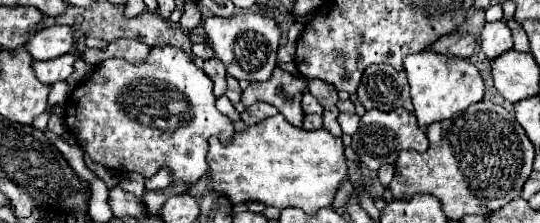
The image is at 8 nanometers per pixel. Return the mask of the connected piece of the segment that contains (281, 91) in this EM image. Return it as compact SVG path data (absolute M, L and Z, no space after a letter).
M274 69L272 77L268 81L254 81L248 85L246 91L242 91L242 103L244 107L250 107L256 101L264 101L274 105L288 123L292 123L294 127L302 127L302 107L300 107L300 99L302 93L306 89L306 81L294 77L288 71L282 69Z

